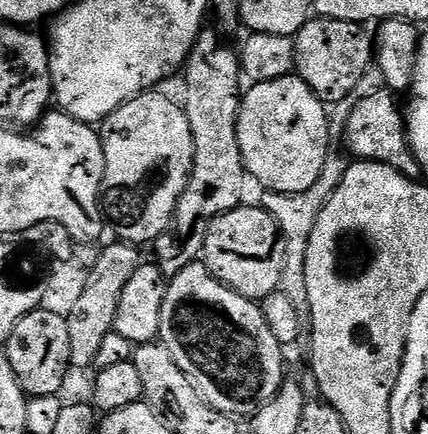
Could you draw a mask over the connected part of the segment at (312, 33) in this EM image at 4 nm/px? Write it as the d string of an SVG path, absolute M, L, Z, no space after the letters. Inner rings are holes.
M327 20L309 21L300 31L296 42L298 77L317 99L325 103L340 102L359 88L368 65L371 67L374 62L373 39L364 33L355 25Z

